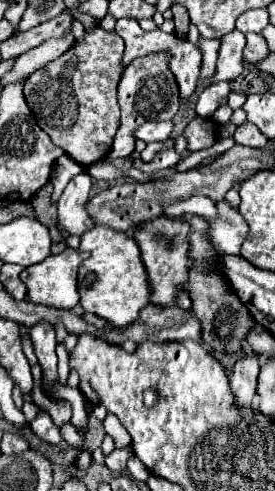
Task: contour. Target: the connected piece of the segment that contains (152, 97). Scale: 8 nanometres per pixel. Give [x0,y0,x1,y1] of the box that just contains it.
[109,52,181,160]

